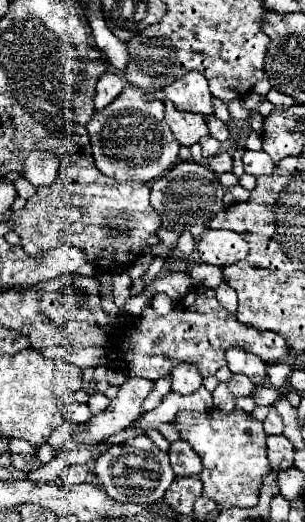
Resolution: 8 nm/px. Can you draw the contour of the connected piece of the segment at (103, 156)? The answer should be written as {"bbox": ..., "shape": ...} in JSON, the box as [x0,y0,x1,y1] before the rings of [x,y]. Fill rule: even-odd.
{"bbox":[87,86,179,184],"shape":[[[125,86],[115,102],[93,116],[87,132],[95,166],[119,182],[135,180],[147,184],[177,164],[179,144],[163,120],[163,102],[145,90]]]}

